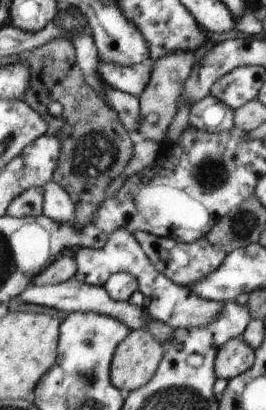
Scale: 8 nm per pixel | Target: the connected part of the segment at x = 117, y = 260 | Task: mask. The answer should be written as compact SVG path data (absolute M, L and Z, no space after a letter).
M118 229L118 231L114 231L104 249L82 247L73 250L73 254L76 263L78 263L78 273L74 279L78 279L82 283L102 287L116 273L126 272L134 275L138 279L139 291L144 296L145 308L148 309L153 320L163 322L174 329L191 329L214 323L222 315L222 309L226 307L224 302L198 297L190 287L178 285L168 279L164 273L160 274L160 271L154 267L150 257L145 255L144 249L129 230Z

